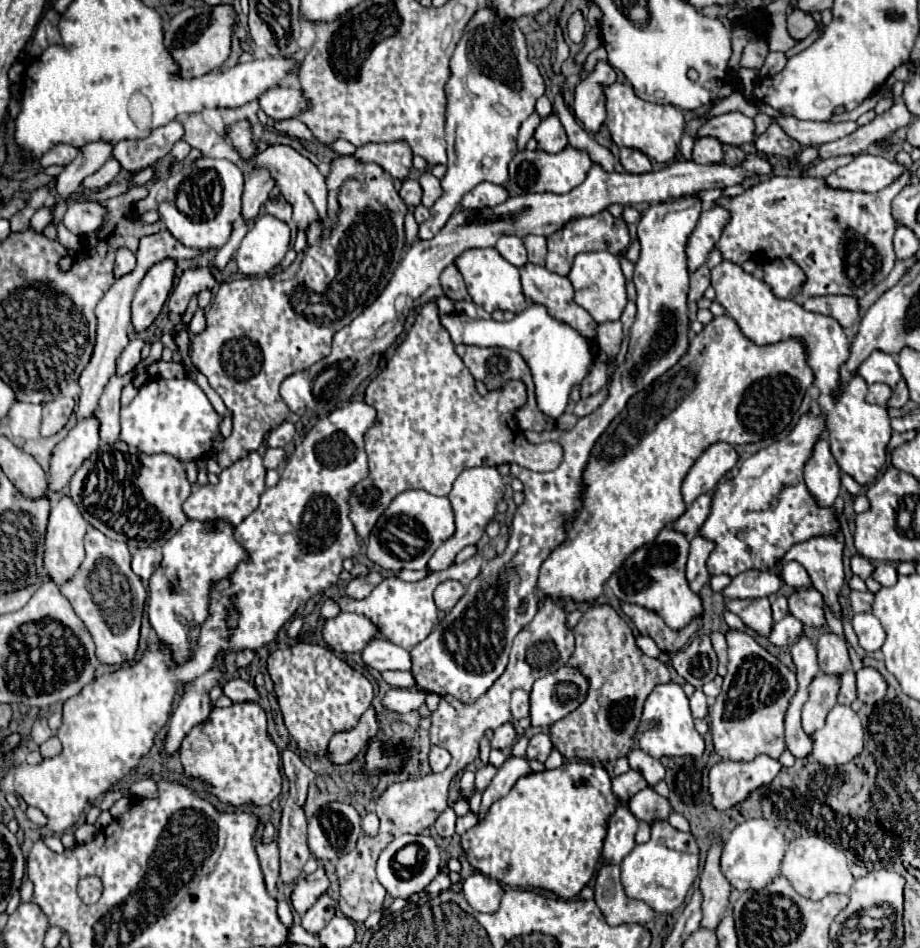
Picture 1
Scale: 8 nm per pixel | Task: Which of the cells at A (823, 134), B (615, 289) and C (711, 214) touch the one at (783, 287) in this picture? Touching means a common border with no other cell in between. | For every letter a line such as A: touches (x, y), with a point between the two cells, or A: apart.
A: apart
B: apart
C: apart

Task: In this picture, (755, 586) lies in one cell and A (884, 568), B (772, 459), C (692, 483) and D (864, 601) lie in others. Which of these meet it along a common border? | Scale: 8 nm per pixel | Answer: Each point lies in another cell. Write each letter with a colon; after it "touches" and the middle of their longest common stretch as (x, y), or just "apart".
A: apart
B: touches (751, 569)
C: apart
D: apart

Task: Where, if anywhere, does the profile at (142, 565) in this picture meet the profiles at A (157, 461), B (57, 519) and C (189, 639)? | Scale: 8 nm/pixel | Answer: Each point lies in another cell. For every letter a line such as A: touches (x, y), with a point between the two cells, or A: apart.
A: touches (148, 547)
B: apart
C: touches (157, 567)

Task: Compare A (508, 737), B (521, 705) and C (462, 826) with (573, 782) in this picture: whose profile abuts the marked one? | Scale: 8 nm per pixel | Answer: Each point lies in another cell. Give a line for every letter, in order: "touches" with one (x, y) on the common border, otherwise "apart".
A: apart
B: apart
C: touches (469, 829)

